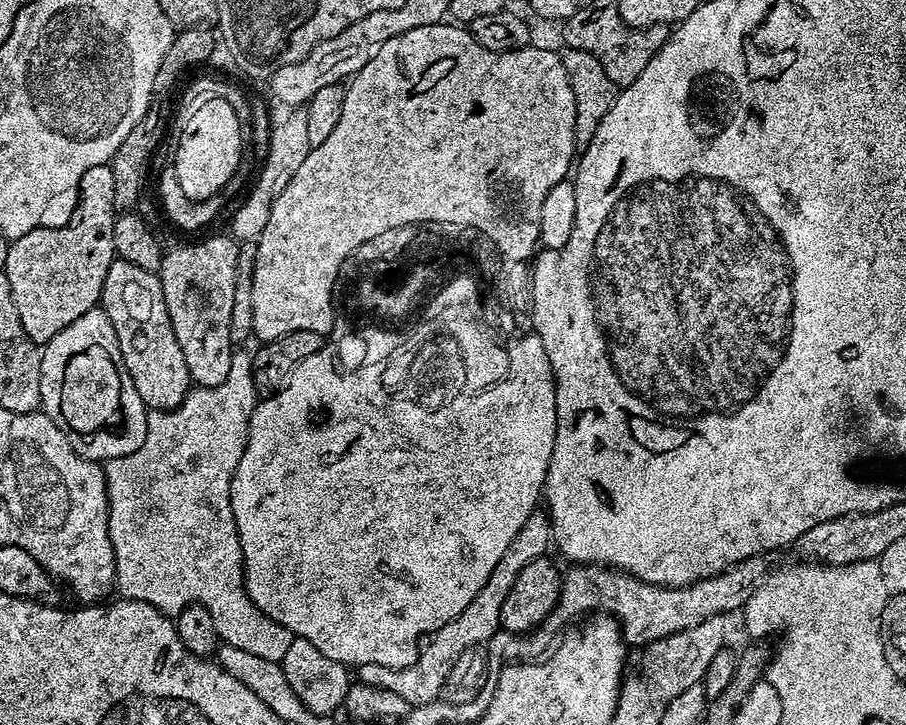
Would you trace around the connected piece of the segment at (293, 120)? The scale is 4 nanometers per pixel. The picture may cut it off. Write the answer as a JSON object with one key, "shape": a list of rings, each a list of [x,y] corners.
{"shape":[[[292,110],[287,115],[288,117],[281,124],[273,126],[272,133],[268,136],[268,153],[264,156],[264,165],[261,168],[259,166],[254,183],[247,189],[243,199],[239,201],[239,203],[241,202],[240,209],[232,216],[230,235],[237,242],[255,242],[260,239],[262,230],[266,230],[266,218],[270,218],[270,210],[274,206],[278,194],[282,194],[282,190],[286,190],[286,186],[290,186],[290,178],[294,178],[298,166],[302,166],[302,162],[306,162],[308,151],[314,147],[310,142],[310,137],[307,136],[304,111]]]}

